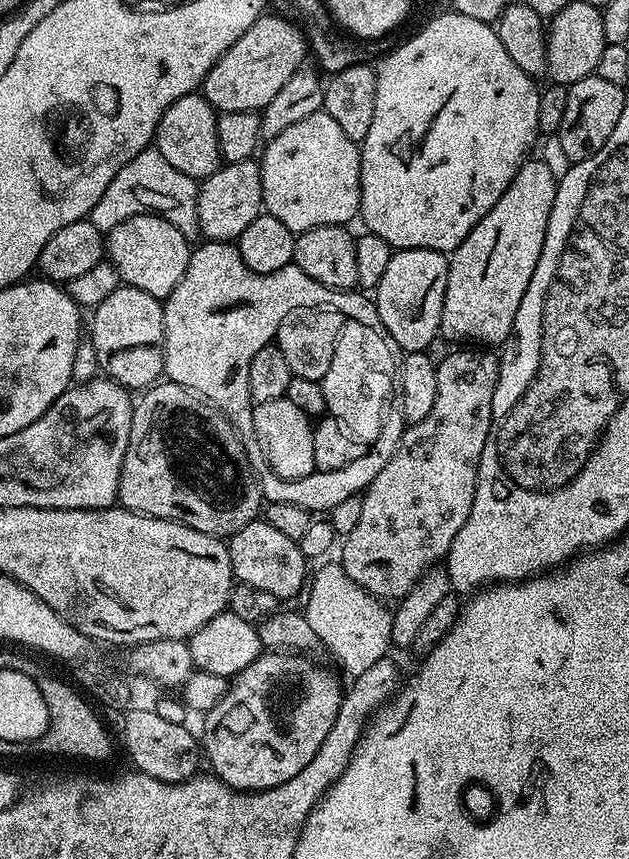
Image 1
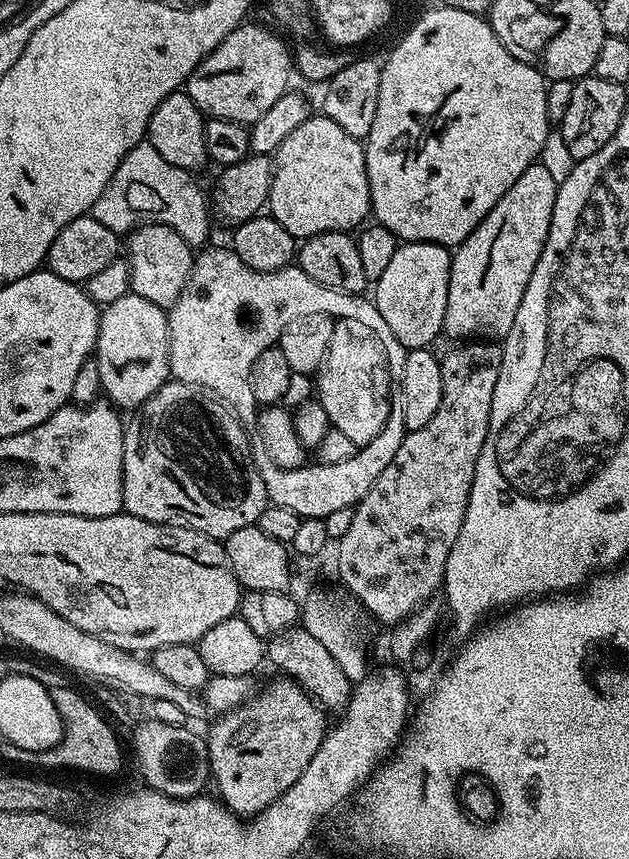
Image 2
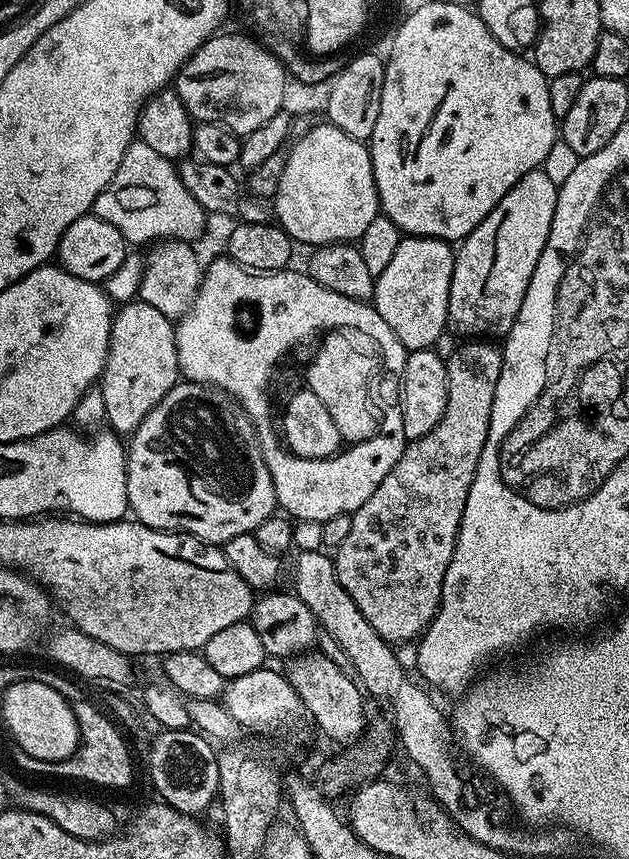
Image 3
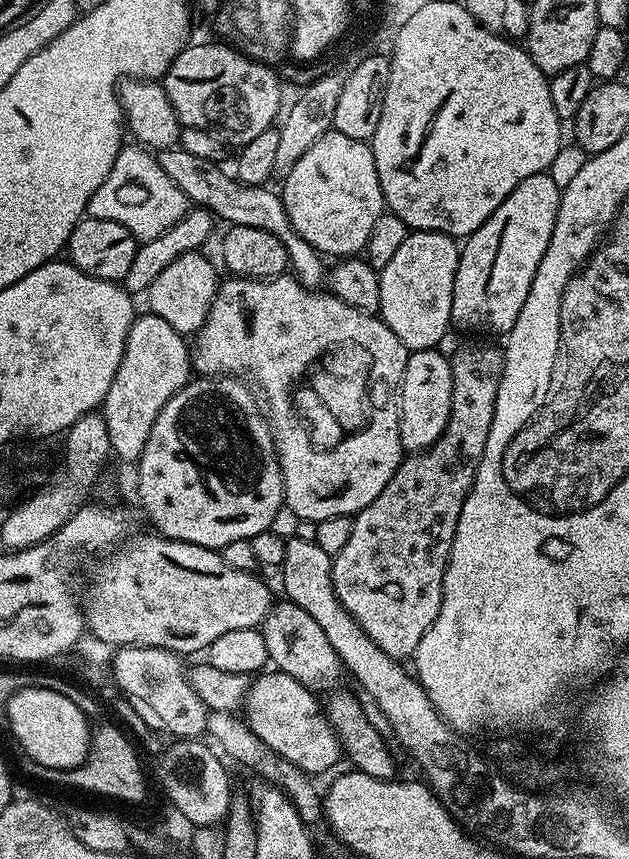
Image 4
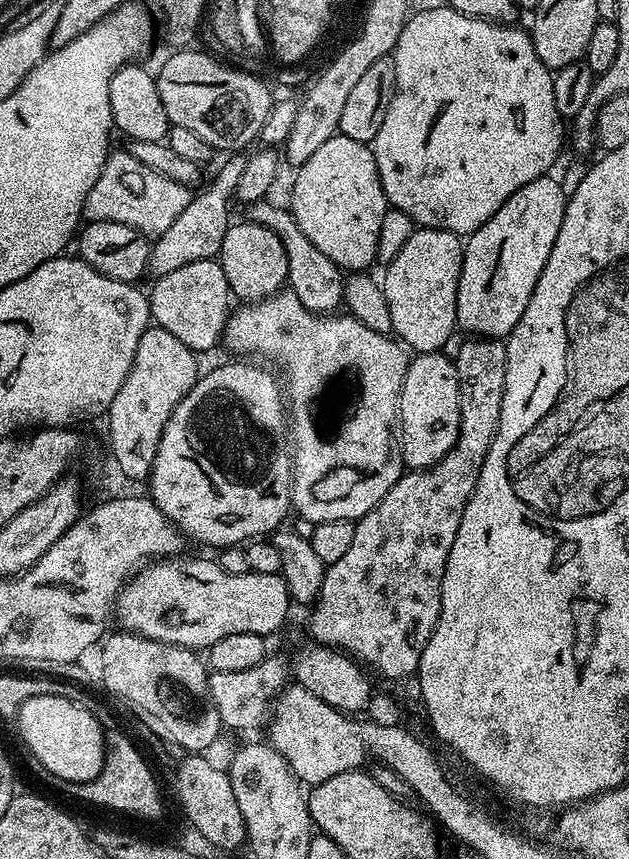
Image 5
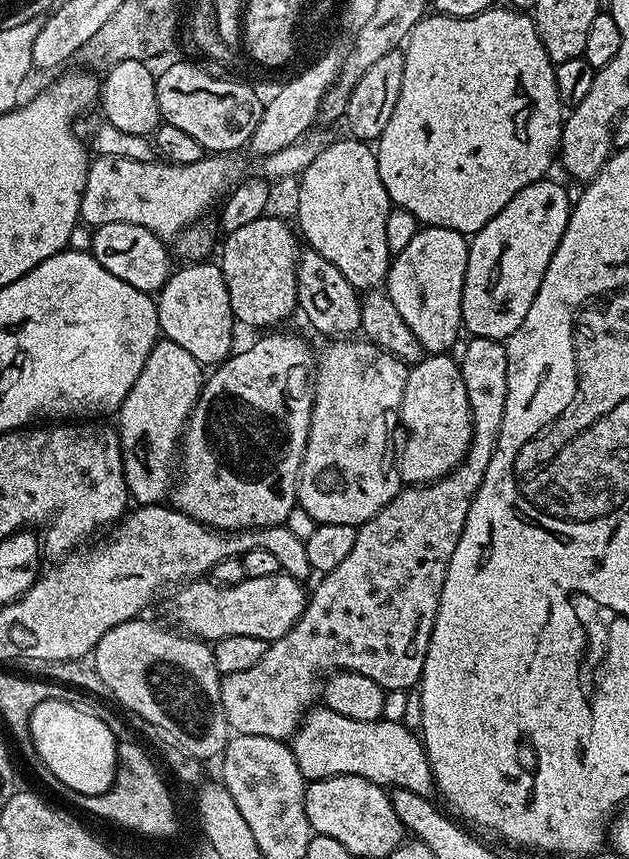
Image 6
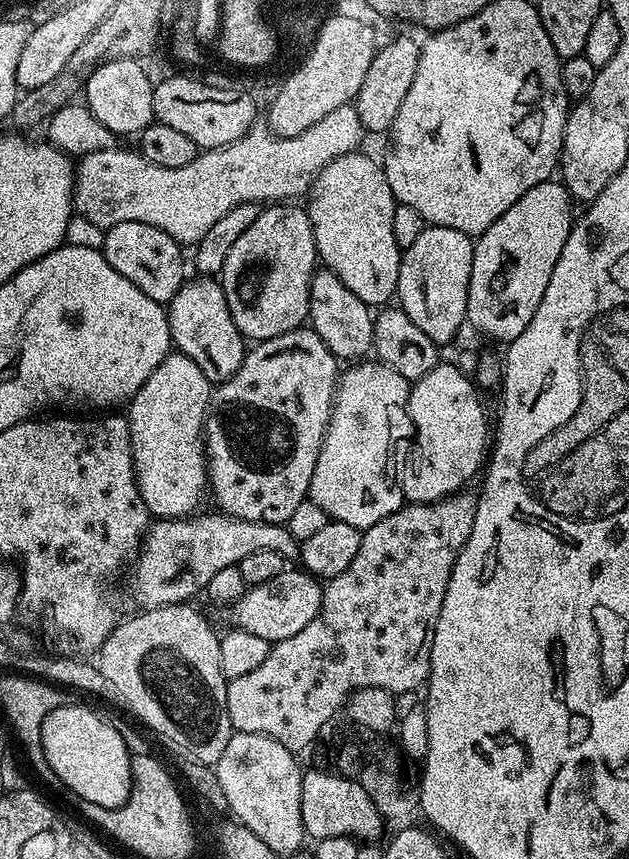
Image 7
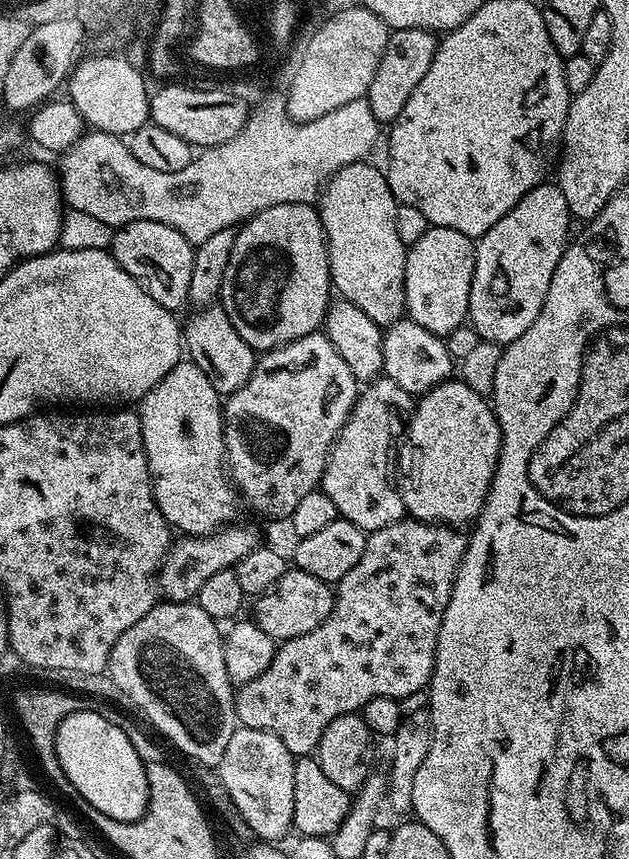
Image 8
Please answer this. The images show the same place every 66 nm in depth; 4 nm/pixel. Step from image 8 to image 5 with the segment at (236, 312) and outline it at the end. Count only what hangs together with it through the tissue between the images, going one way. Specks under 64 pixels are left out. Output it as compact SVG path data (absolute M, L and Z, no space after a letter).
M229 223L218 259L226 274L229 293L235 299L237 296L237 301L255 302L274 296L285 287L288 263L286 250L282 250L282 242L278 242L278 234L274 234L274 230L261 224L243 223Z

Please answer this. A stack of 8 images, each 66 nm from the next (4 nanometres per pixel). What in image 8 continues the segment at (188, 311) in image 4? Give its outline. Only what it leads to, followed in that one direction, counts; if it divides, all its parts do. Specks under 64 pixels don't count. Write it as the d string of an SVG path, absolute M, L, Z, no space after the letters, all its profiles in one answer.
M209 306L191 313L193 316L183 321L182 324L182 348L187 359L197 364L210 378L214 390L221 397L226 398L234 390L238 390L252 377L252 371L256 369L257 353L234 330L234 322L226 314L226 310L219 306Z

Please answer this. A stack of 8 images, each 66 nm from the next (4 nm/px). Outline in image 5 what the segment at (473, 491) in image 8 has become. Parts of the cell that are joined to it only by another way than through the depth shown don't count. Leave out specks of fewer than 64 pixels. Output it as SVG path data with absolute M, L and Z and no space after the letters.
M443 351L421 352L413 355L408 362L406 378L400 391L400 410L398 413L398 451L400 459L409 469L429 468L434 466L458 442L460 433L460 391L455 363L444 357Z

